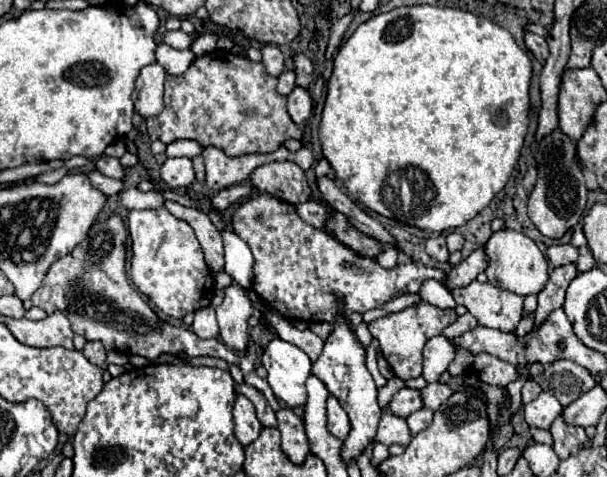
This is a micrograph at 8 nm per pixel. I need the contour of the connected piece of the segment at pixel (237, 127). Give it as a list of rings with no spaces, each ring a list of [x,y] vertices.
[[[223,49],[197,57],[181,77],[169,75],[163,103],[165,109],[147,119],[151,141],[193,139],[201,147],[213,145],[229,157],[239,157],[273,153],[287,139],[301,139],[303,135],[287,113],[287,97],[277,93],[277,77],[269,75],[263,63]]]

